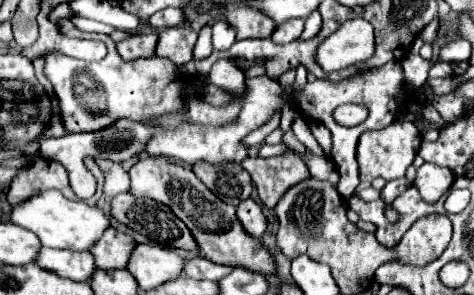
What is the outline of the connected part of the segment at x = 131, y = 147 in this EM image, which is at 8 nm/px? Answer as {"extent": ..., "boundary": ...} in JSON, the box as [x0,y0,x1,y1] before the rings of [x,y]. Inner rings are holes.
{"extent":[40,120,154,200],"boundary":[[[122,120],[122,122],[114,122],[112,126],[106,126],[104,130],[96,130],[96,132],[78,132],[78,134],[68,134],[64,138],[46,138],[44,142],[40,142],[40,154],[64,164],[64,168],[70,174],[72,190],[76,192],[78,198],[86,200],[95,194],[97,182],[86,168],[84,158],[100,156],[100,158],[108,158],[114,162],[126,162],[144,152],[144,144],[148,144],[148,138],[152,138],[152,126],[154,126],[154,122]]]}

